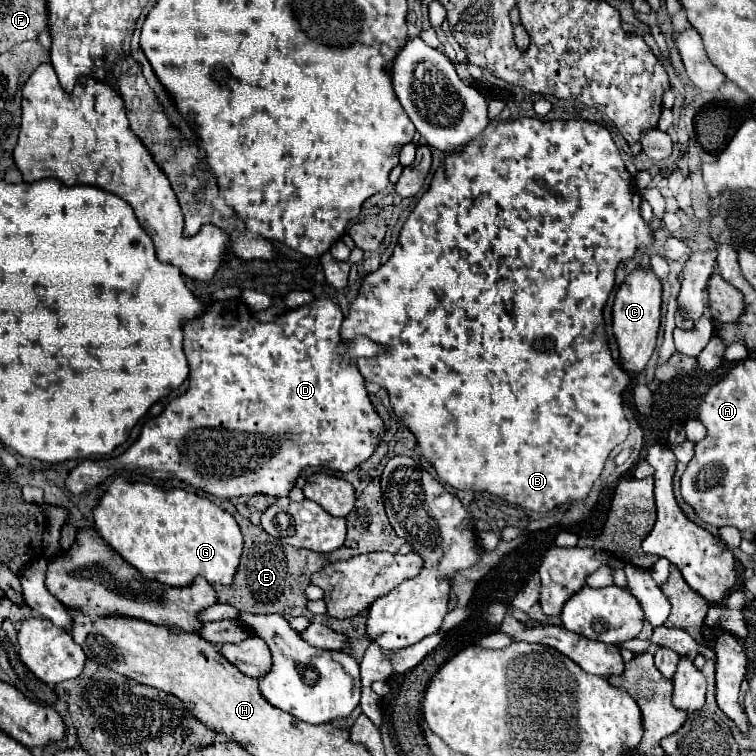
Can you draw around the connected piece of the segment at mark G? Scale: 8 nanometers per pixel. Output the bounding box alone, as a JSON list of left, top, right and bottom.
[94,477,242,585]

